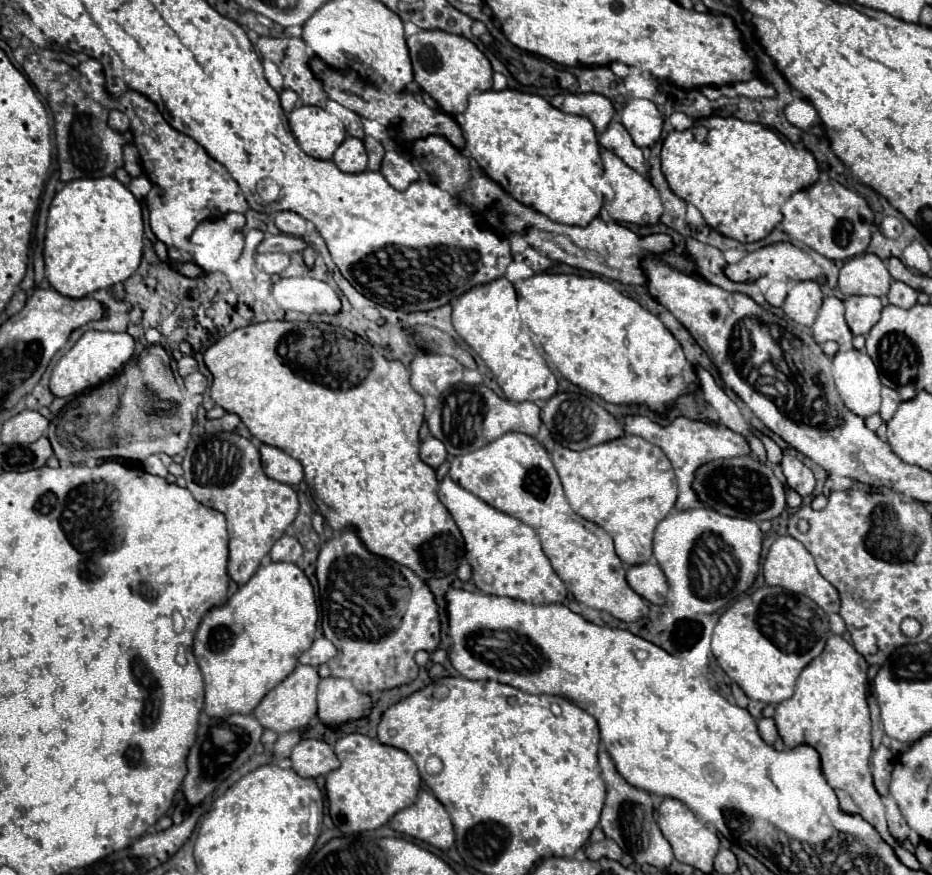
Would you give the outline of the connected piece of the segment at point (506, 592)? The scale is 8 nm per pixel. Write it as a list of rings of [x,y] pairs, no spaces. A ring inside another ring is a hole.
[[[448,476],[440,482],[440,502],[448,508],[466,542],[466,560],[472,566],[472,582],[484,594],[508,596],[530,604],[564,602],[568,596],[566,584],[558,578],[546,558],[536,530],[518,518],[500,512],[466,488],[452,482]]]

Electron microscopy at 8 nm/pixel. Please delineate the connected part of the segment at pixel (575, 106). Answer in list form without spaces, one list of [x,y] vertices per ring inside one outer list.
[[[562,92],[552,98],[552,106],[568,114],[586,116],[598,132],[602,132],[614,116],[612,102],[596,92]]]

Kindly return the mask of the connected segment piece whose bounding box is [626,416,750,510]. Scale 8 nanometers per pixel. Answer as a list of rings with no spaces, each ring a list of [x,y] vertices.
[[[626,416],[626,432],[636,434],[646,438],[652,444],[658,444],[664,454],[668,456],[668,460],[674,466],[676,472],[676,480],[678,480],[678,488],[680,488],[680,496],[676,502],[678,510],[686,510],[686,508],[694,508],[694,506],[702,506],[702,502],[696,498],[694,490],[690,488],[692,480],[694,480],[694,470],[710,460],[720,460],[720,458],[734,458],[734,456],[744,456],[750,454],[748,442],[744,440],[744,436],[728,430],[726,426],[710,426],[704,422],[694,422],[688,418],[676,418],[670,426],[658,426],[656,422],[650,422],[650,418],[646,416]]]

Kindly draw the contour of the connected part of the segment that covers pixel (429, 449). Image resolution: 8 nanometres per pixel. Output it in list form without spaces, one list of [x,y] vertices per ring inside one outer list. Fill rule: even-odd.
[[[428,436],[428,438],[422,442],[422,446],[420,446],[420,456],[422,456],[422,462],[426,462],[426,464],[432,466],[432,468],[438,468],[438,466],[448,458],[444,444],[442,444],[438,438],[434,438],[434,436]]]

